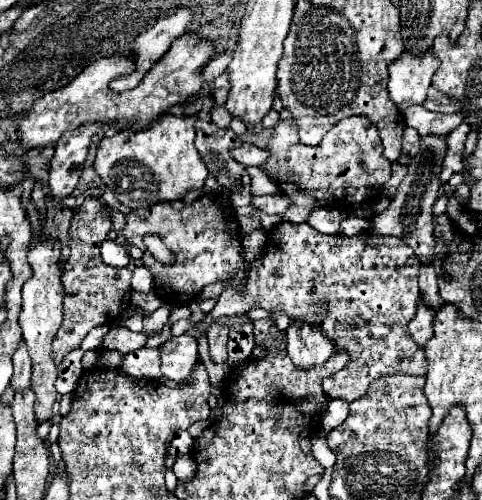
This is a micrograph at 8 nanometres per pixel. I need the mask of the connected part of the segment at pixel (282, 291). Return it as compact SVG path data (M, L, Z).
M280 222L268 232L260 266L248 266L248 284L244 288L244 294L238 294L234 288L226 288L202 322L214 324L222 316L240 316L250 308L264 308L270 314L282 312L290 320L308 322L334 342L336 352L346 352L350 356L348 364L342 370L322 380L322 388L328 398L344 398L352 402L362 398L368 386L378 378L390 374L426 376L428 364L424 350L418 348L408 334L408 322L416 316L420 302L418 270L420 260L416 260L412 248L408 248L408 244L396 236L376 236L370 230L356 236L326 236L310 228L306 222Z

